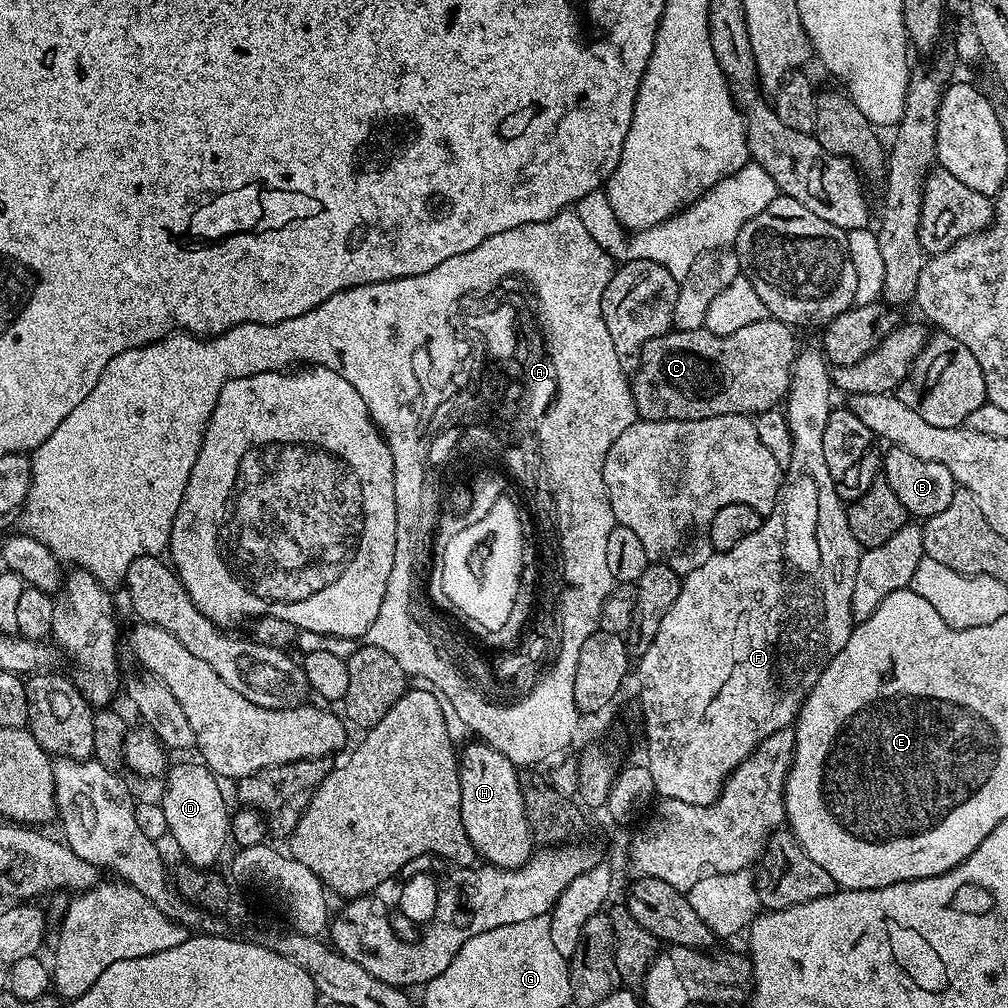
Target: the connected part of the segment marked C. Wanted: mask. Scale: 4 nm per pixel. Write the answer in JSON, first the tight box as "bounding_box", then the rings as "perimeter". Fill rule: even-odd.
{"bounding_box":[631,319,798,420],"perimeter":[[[766,319],[750,322],[734,334],[714,334],[702,327],[698,330],[677,332],[669,330],[664,335],[646,342],[640,351],[640,361],[631,373],[632,397],[636,414],[642,420],[701,420],[711,416],[747,416],[764,412],[787,397],[792,381],[792,364],[796,361],[798,343],[789,325],[781,320]]]}

